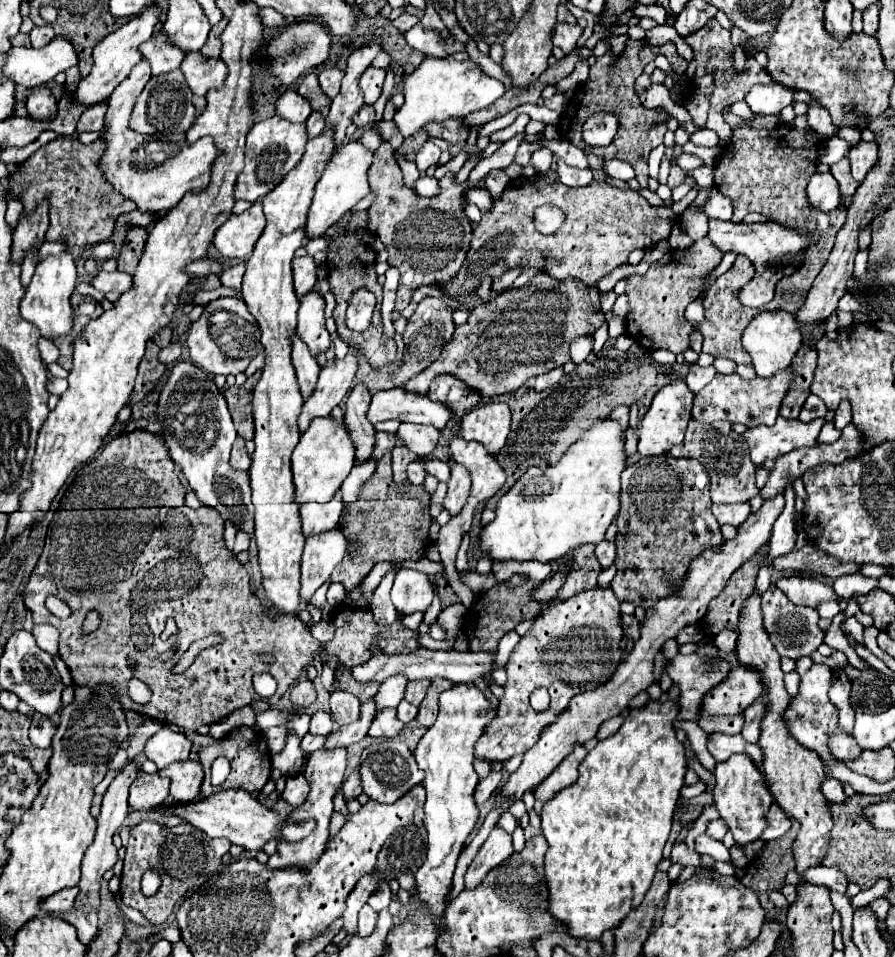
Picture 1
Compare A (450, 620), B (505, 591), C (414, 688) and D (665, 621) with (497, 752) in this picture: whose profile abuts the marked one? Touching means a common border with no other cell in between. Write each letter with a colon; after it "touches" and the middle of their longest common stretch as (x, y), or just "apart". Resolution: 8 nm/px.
A: apart
B: touches (536, 601)
C: apart
D: touches (569, 704)

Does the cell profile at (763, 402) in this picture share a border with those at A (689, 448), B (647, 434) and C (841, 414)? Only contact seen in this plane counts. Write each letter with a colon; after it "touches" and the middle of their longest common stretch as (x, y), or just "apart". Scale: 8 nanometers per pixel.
A: touches (711, 422)
B: touches (692, 407)
C: apart

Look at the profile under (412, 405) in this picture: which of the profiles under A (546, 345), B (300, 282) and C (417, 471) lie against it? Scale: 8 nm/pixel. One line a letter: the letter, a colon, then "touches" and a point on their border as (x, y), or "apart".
A: touches (413, 392)
B: apart
C: apart

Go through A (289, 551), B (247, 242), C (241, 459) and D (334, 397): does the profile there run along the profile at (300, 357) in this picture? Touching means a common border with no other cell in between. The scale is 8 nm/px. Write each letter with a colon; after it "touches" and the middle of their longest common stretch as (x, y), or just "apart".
A: touches (294, 368)
B: apart
C: apart
D: touches (315, 385)

